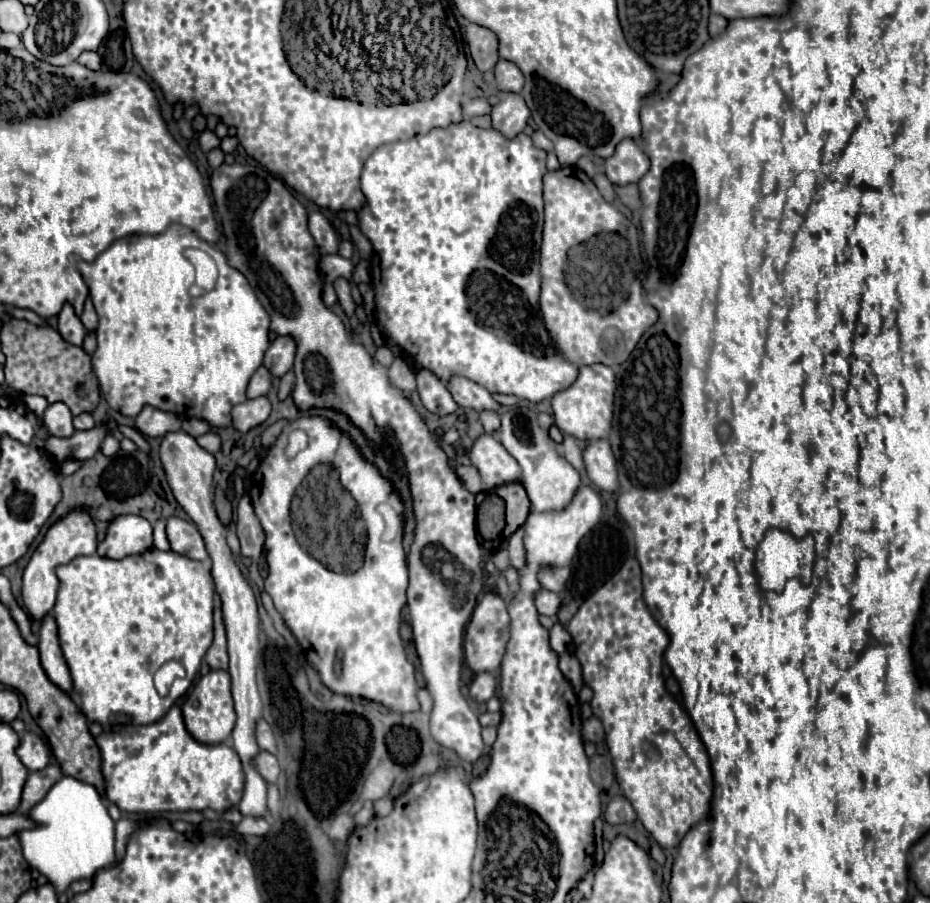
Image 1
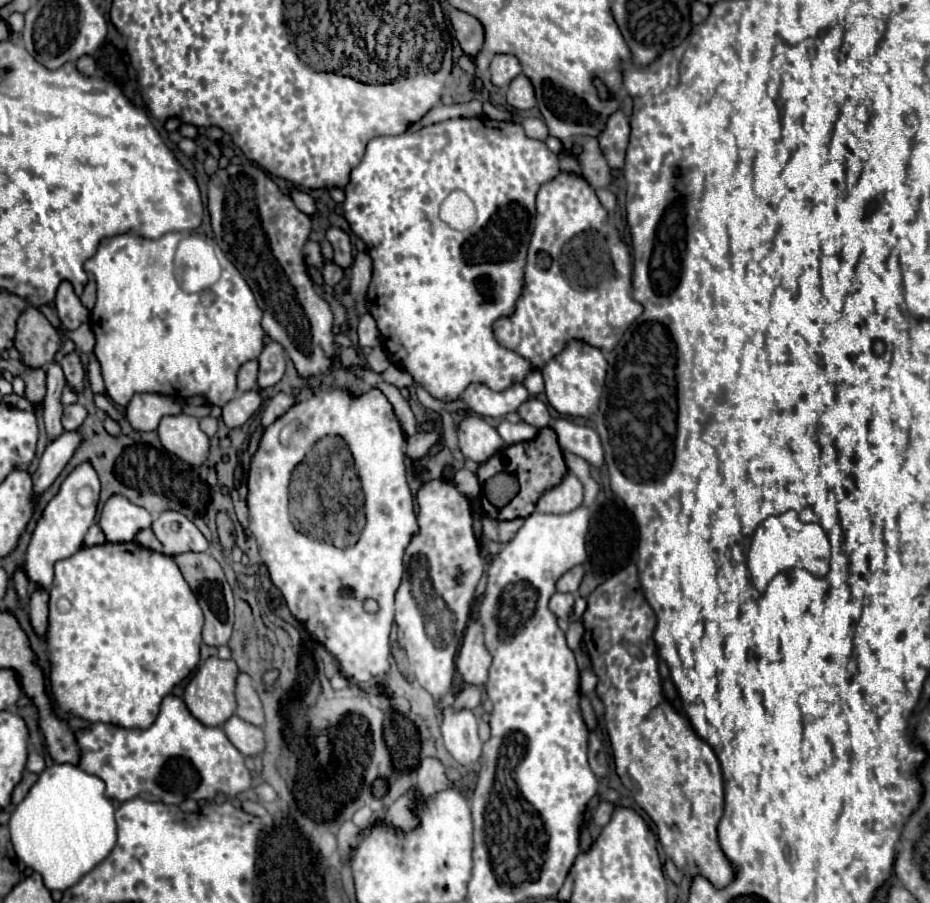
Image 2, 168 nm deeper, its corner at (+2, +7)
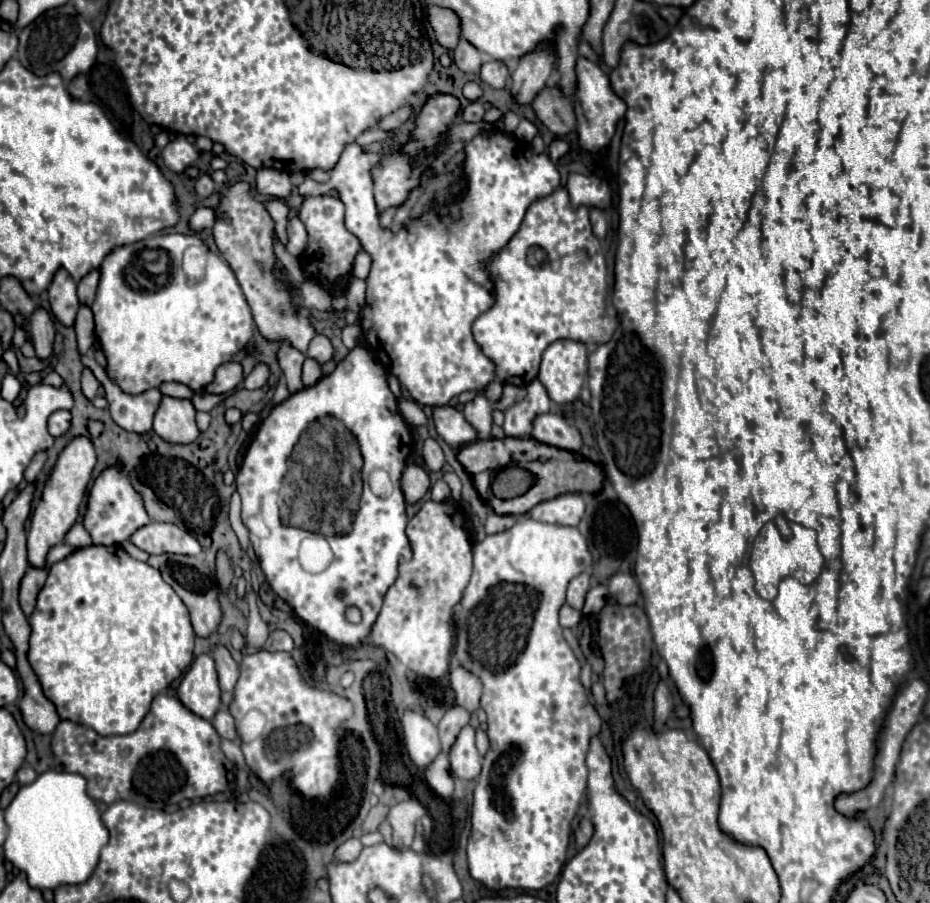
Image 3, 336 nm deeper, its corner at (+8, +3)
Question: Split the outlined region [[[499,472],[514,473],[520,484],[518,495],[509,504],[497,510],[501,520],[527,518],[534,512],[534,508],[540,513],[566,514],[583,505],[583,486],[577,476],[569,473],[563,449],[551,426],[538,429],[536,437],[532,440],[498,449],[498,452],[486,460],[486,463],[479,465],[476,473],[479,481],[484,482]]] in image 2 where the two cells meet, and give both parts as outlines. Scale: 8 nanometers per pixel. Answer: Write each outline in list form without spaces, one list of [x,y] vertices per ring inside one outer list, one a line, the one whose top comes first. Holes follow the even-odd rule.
[[[551,426],[538,429],[536,437],[532,440],[517,442],[498,449],[494,456],[491,456],[486,463],[479,465],[477,469],[477,477],[479,481],[489,480],[489,477],[499,472],[514,473],[519,479],[520,490],[518,495],[512,499],[509,504],[497,510],[498,517],[501,520],[514,520],[515,518],[527,518],[534,512],[538,499],[542,497],[544,492],[555,488],[557,484],[562,482],[564,476],[569,473],[566,466],[563,449],[559,445],[556,433]]]
[[[567,473],[560,484],[542,494],[536,503],[540,513],[566,514],[583,505],[583,486],[574,474]]]

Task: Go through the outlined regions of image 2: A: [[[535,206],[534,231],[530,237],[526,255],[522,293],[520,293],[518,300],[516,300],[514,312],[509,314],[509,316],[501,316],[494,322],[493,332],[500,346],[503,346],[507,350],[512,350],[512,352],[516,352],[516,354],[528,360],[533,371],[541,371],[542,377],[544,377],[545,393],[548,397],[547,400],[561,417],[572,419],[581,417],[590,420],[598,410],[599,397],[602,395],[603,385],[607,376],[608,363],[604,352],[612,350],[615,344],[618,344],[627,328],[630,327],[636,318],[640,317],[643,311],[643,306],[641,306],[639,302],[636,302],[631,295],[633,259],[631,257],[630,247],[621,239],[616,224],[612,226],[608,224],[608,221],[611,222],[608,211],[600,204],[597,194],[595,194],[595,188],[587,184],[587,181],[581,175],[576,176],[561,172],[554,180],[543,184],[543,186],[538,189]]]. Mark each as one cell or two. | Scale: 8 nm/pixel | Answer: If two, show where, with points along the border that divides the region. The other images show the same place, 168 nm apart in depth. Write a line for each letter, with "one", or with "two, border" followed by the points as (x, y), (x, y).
A: two, border (603, 352), (599, 347), (585, 340), (573, 338), (541, 370)

